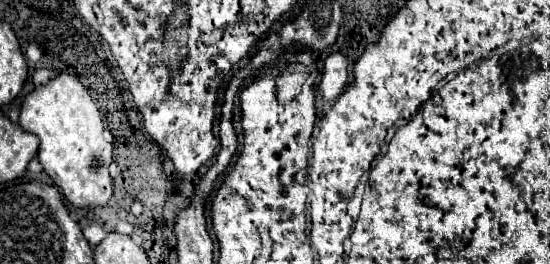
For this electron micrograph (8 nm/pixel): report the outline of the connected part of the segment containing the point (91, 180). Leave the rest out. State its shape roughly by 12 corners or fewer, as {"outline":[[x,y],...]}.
{"outline":[[69,74],[35,88],[19,124],[77,208],[111,200],[111,138]]}

